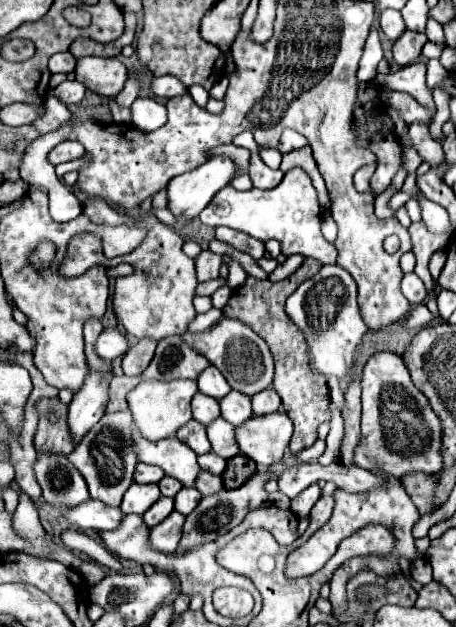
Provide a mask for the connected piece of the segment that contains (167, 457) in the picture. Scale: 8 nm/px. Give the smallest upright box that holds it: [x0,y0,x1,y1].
[134,430,200,486]

